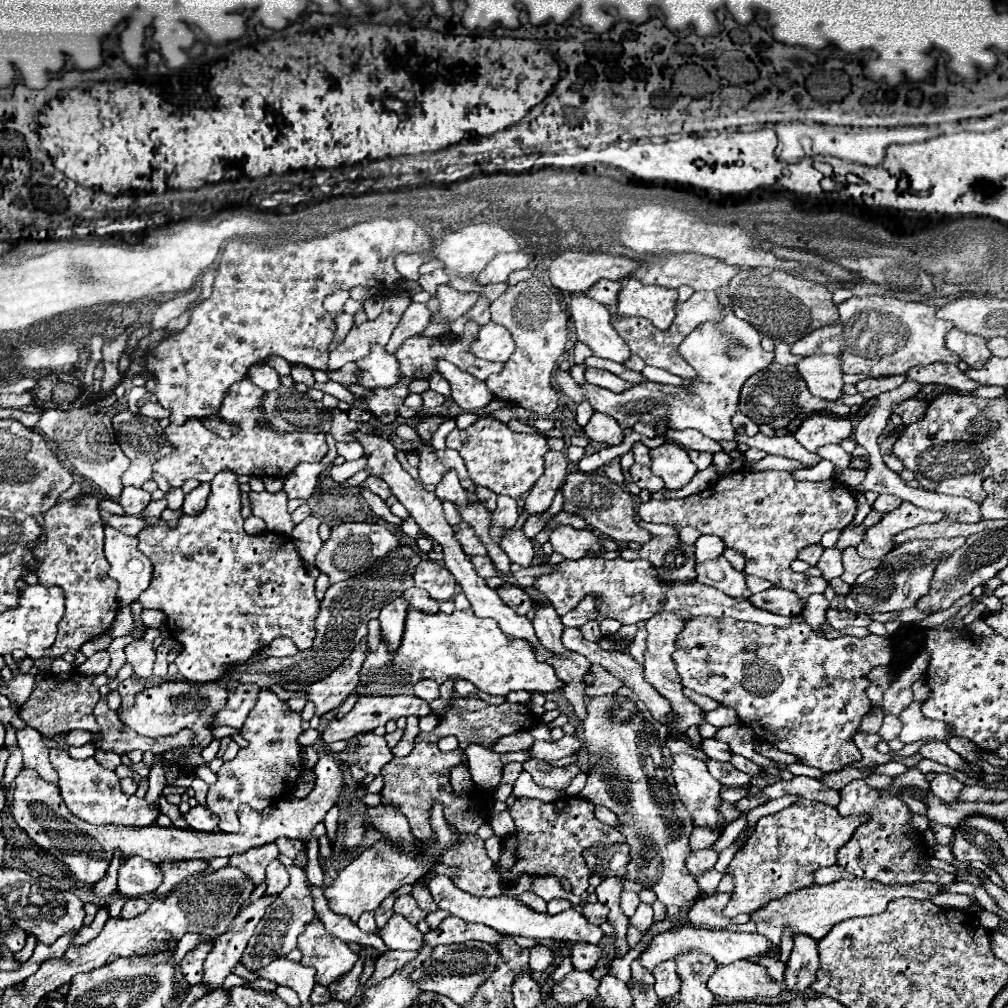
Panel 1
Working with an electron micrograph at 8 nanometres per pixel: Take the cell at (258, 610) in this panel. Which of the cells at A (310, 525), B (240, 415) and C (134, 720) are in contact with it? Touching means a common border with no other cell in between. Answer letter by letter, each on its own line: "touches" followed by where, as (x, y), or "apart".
A: touches (299, 553)
B: touches (223, 470)
C: touches (199, 682)

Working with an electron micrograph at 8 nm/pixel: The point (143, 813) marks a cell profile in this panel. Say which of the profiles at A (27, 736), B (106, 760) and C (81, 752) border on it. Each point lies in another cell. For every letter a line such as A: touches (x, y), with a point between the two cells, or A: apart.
A: touches (53, 766)
B: touches (102, 765)
C: touches (78, 759)

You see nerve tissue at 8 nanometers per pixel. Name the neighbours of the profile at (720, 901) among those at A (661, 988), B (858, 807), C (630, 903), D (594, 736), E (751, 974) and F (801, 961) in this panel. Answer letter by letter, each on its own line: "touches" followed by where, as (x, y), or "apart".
A: apart
B: apart
C: apart
D: touches (687, 912)
E: apart
F: apart

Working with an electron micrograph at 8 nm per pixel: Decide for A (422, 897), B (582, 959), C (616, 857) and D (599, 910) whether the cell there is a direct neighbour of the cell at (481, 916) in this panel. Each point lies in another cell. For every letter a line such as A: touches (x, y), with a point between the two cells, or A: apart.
A: touches (431, 895)
B: touches (586, 941)
C: apart
D: touches (593, 923)

